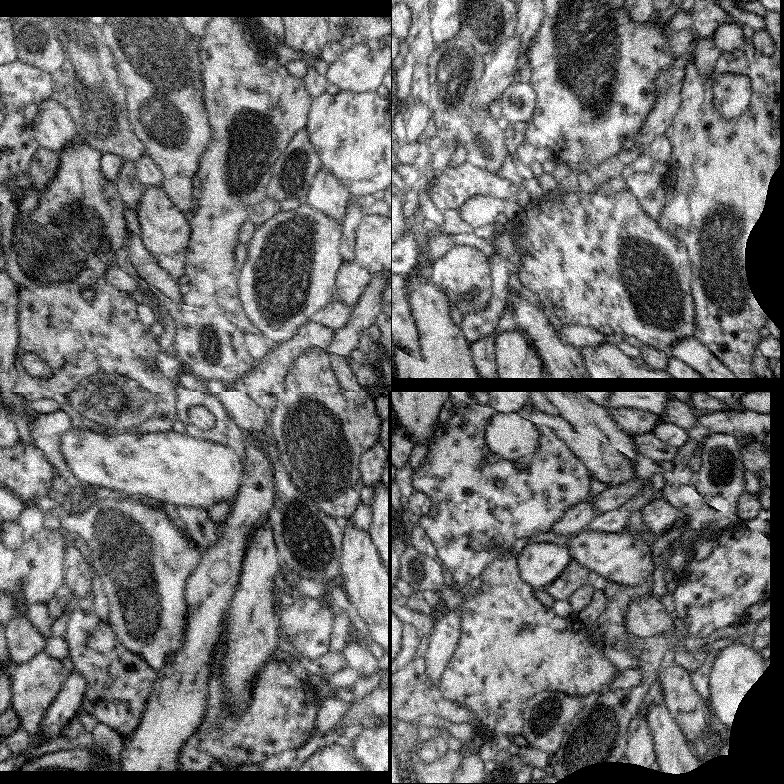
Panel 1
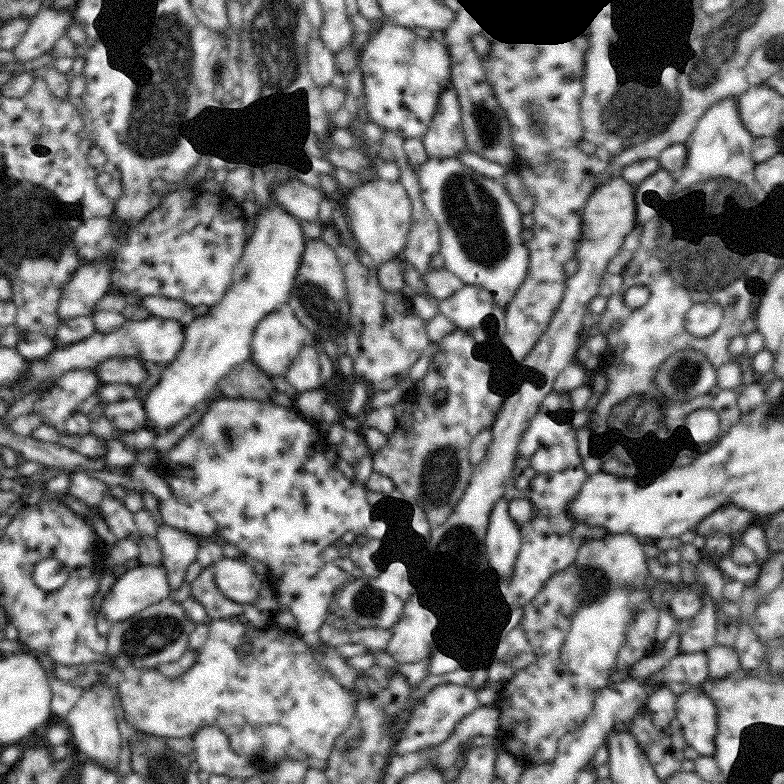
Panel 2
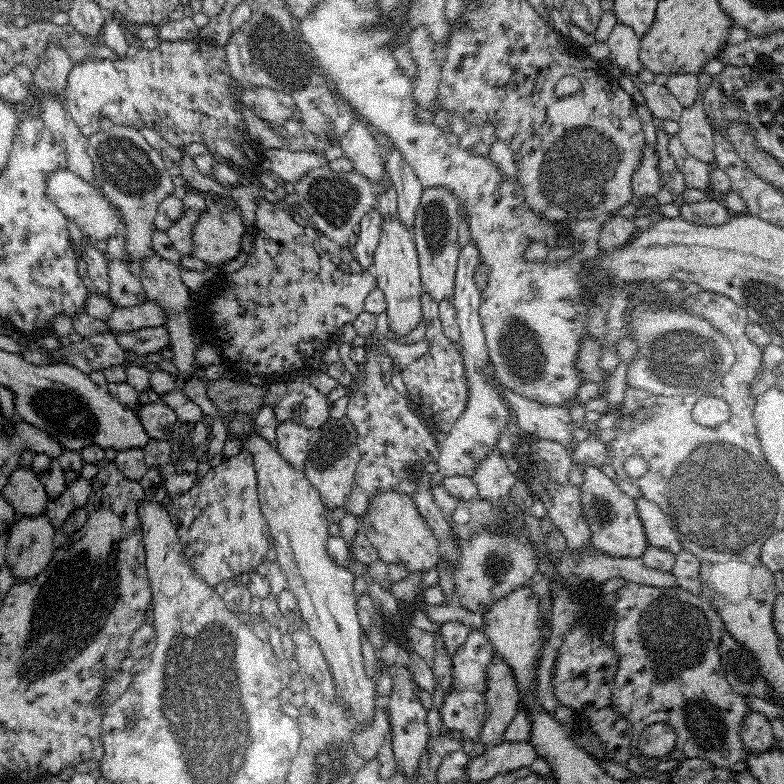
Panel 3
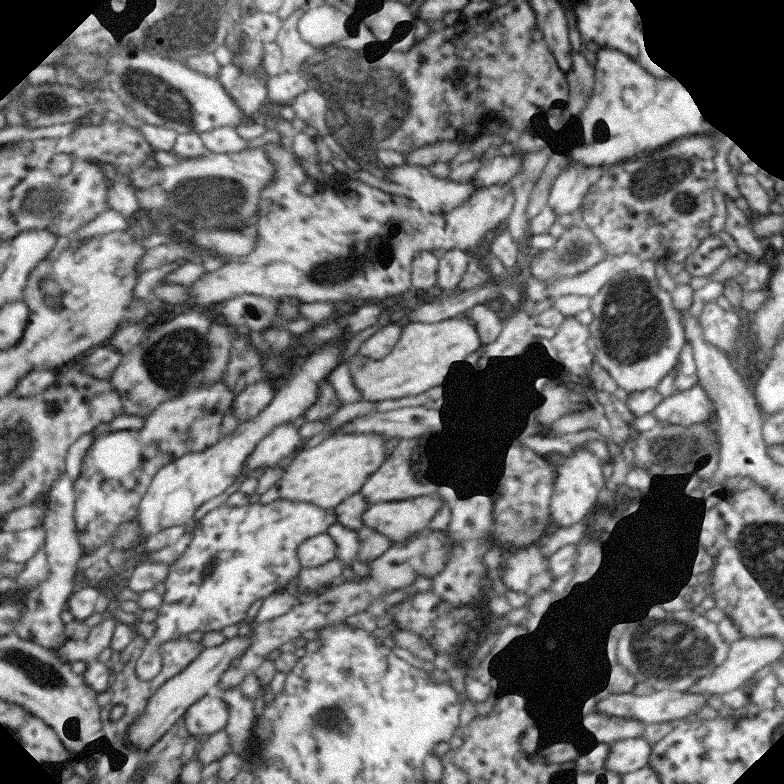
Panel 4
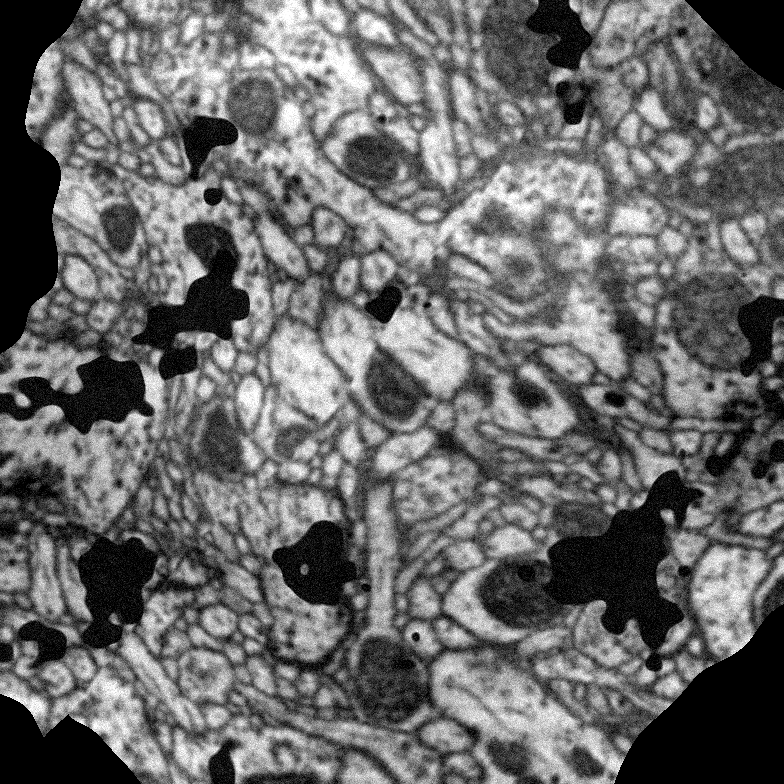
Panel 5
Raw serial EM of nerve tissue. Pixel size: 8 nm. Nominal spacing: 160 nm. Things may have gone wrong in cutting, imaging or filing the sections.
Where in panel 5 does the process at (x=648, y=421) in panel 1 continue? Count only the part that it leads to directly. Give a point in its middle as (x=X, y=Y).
(x=217, y=622)

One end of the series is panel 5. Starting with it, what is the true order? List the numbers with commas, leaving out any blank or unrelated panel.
5, 4, 3, 2, 1

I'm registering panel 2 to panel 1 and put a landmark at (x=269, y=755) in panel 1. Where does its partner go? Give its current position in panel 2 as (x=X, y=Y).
(x=538, y=765)

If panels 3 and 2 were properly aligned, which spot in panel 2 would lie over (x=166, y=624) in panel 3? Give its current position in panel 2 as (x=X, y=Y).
(x=123, y=187)

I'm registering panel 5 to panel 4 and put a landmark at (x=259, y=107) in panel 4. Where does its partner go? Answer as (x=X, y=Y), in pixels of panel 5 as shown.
(x=697, y=192)

